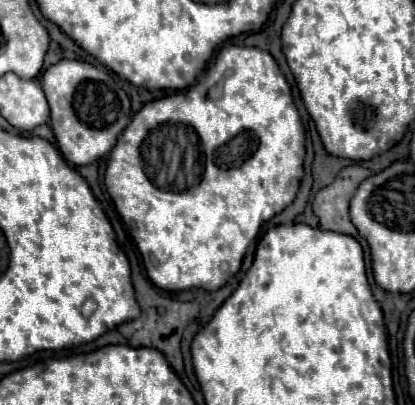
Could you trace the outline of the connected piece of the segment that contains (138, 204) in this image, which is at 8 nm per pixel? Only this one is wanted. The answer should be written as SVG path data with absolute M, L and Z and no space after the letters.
M226 43L219 49L214 64L206 70L206 74L200 78L198 84L188 88L188 92L180 92L174 96L147 102L133 115L130 124L126 126L126 130L118 138L116 146L112 148L110 162L106 166L106 174L104 174L104 184L116 204L116 210L120 212L124 224L130 228L130 234L142 254L144 268L146 268L150 280L158 288L164 288L170 292L188 290L188 288L218 290L226 284L226 280L230 276L234 276L240 270L247 249L264 236L274 214L282 212L294 200L294 196L300 188L300 180L304 176L304 168L302 168L304 156L306 156L304 128L302 128L298 110L294 106L290 86L288 86L284 74L280 72L276 60L272 58L272 54L252 46Z

